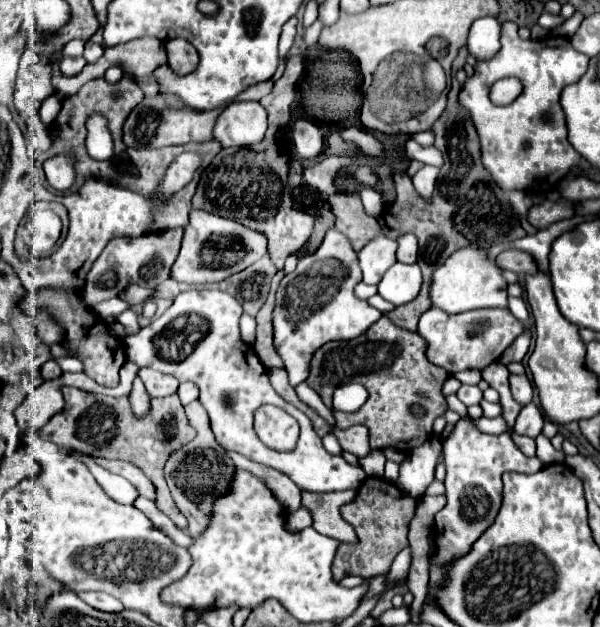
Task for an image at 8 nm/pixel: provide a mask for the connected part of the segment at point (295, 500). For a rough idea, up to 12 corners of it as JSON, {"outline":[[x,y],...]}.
{"outline":[[229,452],[237,468],[267,484],[287,512],[301,506],[301,490],[289,476]]}

